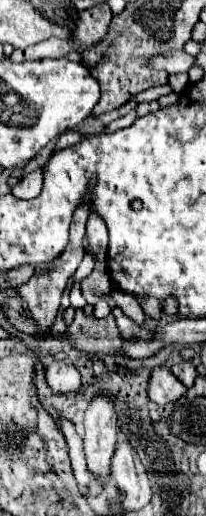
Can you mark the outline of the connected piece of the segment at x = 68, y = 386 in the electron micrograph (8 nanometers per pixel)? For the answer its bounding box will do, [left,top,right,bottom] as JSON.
[45,362,81,394]

